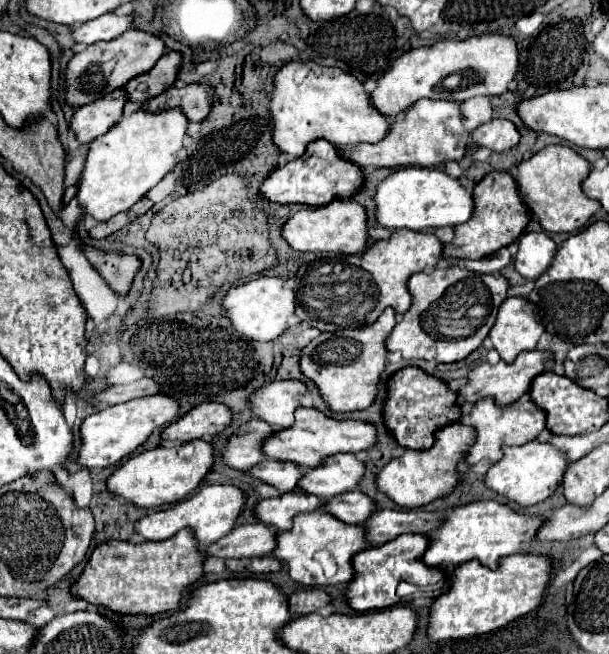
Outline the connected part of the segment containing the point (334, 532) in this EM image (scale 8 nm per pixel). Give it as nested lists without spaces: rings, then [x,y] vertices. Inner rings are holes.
[[[315,510],[307,514],[297,514],[293,520],[293,528],[287,532],[277,532],[277,548],[273,556],[289,566],[289,576],[295,582],[301,582],[305,586],[325,586],[325,584],[339,584],[349,582],[355,576],[353,568],[353,556],[365,548],[371,546],[367,542],[367,536],[363,534],[363,526],[351,526],[347,522],[339,522],[333,514],[327,514],[325,510]],[[329,550],[337,562],[337,574],[333,578],[325,578],[321,564],[313,558],[315,552]]]

